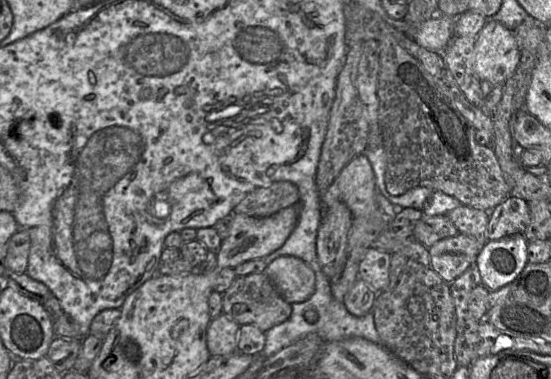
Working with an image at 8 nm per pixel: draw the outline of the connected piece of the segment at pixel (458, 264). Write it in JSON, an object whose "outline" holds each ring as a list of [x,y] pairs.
{"outline":[[[458,233],[428,247],[430,267],[448,284],[474,265],[485,244],[472,236]]]}

